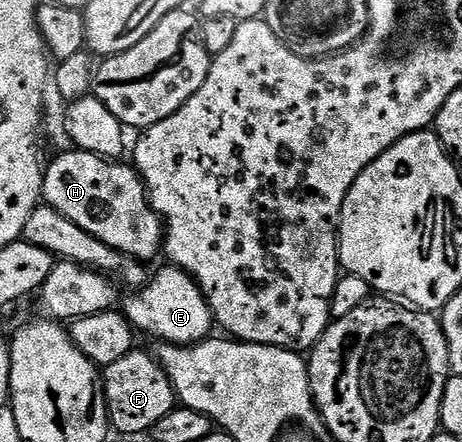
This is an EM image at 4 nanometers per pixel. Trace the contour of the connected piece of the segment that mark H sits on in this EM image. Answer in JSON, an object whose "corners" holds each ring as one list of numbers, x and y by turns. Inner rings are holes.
{"corners":[[68,150,48,161,41,190,46,205,75,222,87,234,136,260,149,262,163,248,163,221,149,205,149,193,136,167,105,160,90,152]]}

